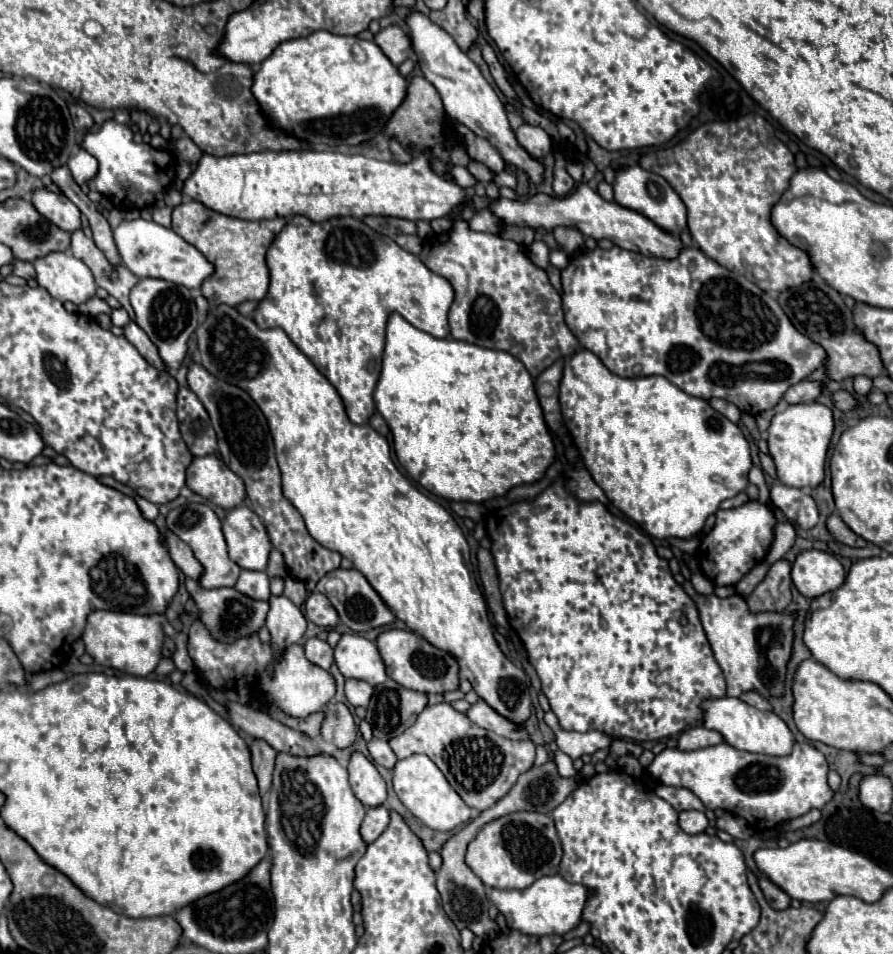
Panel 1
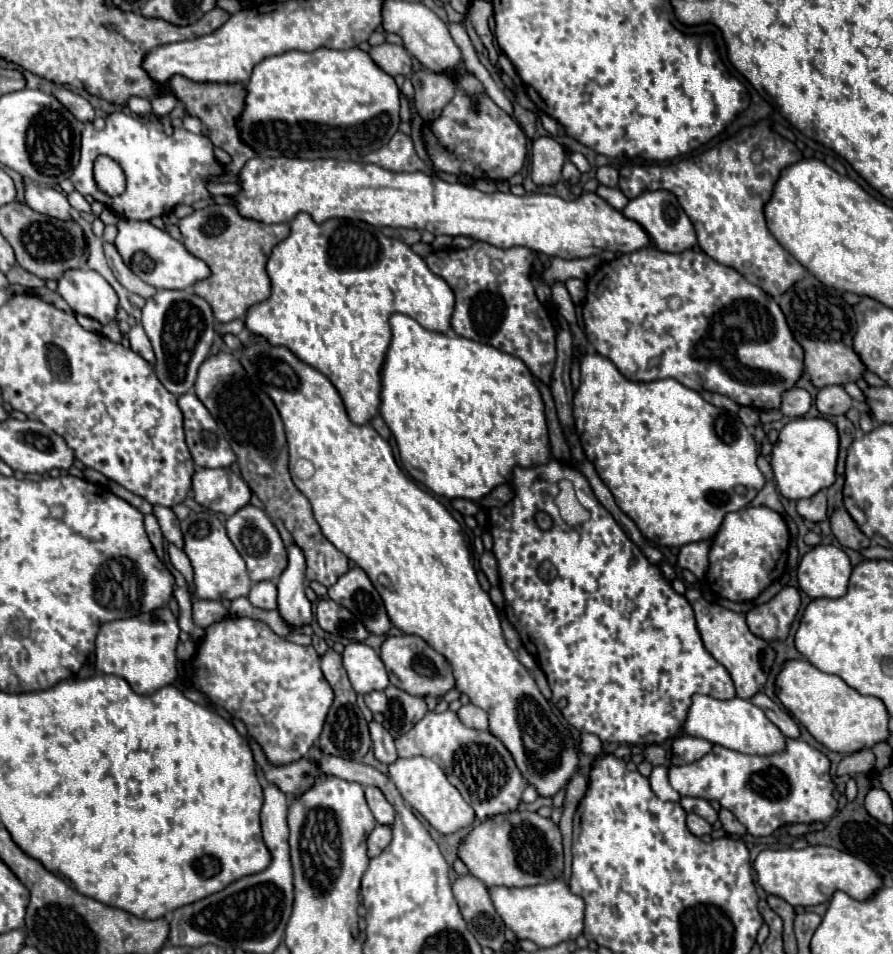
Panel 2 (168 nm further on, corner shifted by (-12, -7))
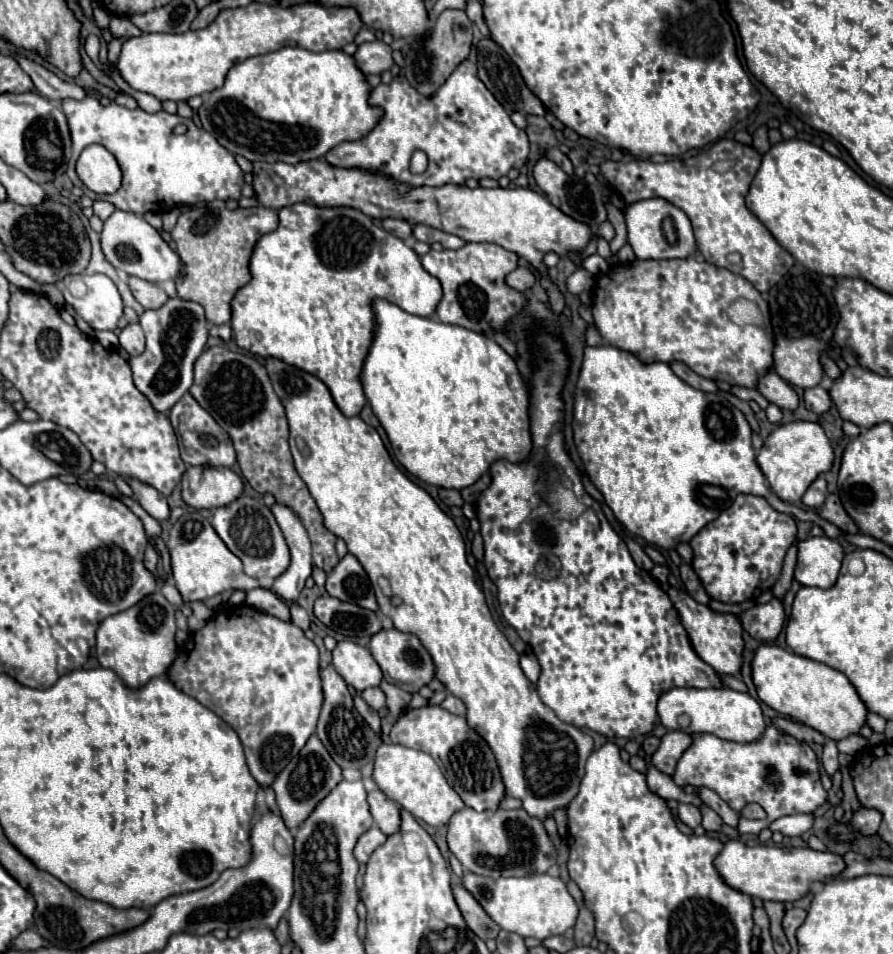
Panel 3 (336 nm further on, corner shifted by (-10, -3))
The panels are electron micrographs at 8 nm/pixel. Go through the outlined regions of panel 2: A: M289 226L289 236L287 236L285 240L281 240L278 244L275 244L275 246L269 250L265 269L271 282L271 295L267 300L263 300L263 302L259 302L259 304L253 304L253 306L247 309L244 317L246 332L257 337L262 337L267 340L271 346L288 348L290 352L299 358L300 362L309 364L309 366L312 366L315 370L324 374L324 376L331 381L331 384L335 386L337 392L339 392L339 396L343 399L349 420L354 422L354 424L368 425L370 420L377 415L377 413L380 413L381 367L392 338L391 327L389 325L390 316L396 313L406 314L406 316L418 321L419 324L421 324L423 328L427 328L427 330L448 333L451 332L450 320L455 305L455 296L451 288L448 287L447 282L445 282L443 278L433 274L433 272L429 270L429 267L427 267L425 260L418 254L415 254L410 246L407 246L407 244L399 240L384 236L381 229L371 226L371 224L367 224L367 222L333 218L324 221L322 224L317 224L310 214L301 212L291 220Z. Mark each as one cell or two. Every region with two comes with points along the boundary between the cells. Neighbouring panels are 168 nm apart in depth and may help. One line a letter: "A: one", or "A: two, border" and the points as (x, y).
A: one

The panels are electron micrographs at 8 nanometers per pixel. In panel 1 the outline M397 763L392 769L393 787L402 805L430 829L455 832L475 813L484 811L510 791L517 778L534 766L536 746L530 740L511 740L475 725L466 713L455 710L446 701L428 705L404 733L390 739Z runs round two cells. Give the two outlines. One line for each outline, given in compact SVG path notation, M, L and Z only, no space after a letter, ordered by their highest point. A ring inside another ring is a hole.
M446 701L428 705L404 733L390 739L398 760L423 754L443 772L443 776L475 813L484 811L510 791L517 778L534 766L536 746L530 740L511 740L475 725L466 713L455 710Z
M415 754L397 760L392 774L394 791L402 805L430 829L455 832L475 816L473 808L463 801L455 789L452 789L443 772L430 757Z

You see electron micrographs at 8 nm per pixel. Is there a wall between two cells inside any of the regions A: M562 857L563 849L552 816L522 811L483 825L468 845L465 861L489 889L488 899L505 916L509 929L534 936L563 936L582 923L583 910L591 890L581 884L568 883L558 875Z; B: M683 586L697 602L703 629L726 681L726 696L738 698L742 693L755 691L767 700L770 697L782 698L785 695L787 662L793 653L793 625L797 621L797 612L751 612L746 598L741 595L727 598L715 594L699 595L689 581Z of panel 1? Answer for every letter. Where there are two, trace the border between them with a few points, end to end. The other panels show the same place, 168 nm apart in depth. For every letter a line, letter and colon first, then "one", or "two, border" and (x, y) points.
A: two, border (557, 875), (541, 876), (522, 889), (489, 889)
B: one

